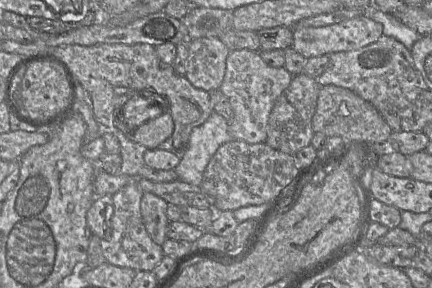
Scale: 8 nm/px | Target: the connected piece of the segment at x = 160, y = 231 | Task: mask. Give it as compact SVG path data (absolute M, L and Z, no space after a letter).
M148 192L141 197L140 210L144 226L153 242L161 246L167 239L168 203L162 198Z

